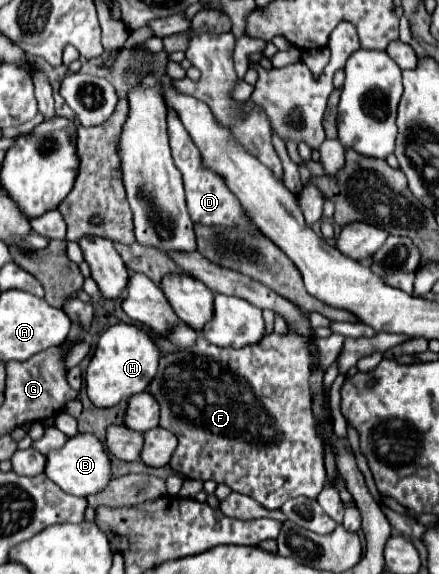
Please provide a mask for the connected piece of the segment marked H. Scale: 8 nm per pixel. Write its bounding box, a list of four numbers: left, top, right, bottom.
[85,322,161,408]

